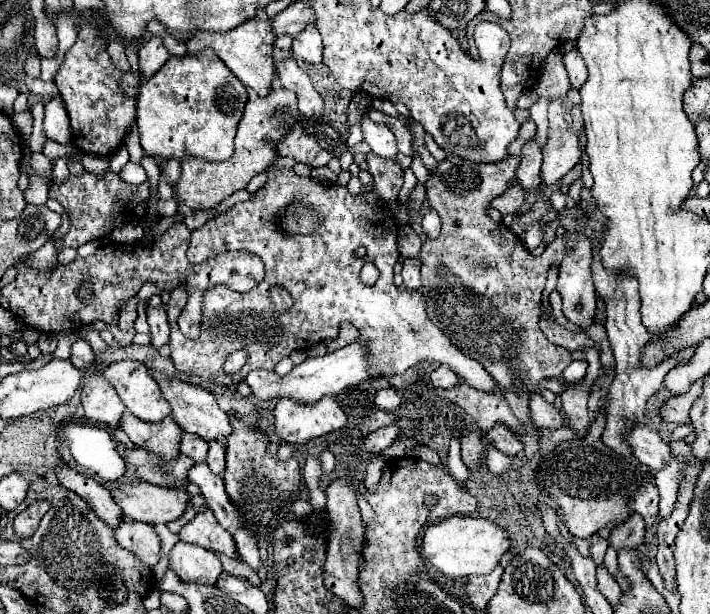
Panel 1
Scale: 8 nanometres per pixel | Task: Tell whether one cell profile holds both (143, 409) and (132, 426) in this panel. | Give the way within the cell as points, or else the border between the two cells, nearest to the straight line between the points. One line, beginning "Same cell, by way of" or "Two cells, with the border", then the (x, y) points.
Two cells, with the border (127, 412), (134, 414), (138, 419), (146, 421), (146, 423), (158, 423), (158, 421), (171, 416)

